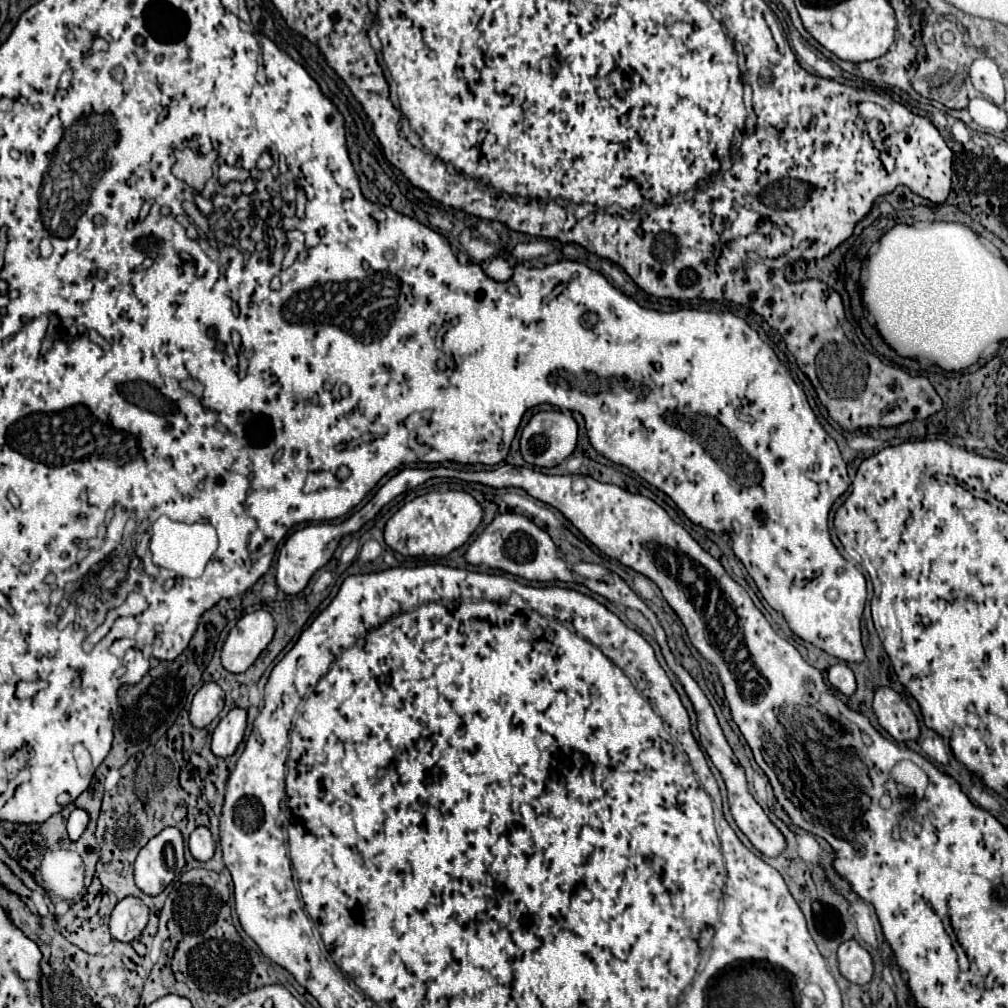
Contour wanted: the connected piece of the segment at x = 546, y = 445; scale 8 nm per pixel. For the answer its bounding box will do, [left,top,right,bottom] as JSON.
[521,411,577,467]

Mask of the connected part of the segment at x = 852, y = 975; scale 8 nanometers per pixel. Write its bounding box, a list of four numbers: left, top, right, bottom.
[837,939,873,985]

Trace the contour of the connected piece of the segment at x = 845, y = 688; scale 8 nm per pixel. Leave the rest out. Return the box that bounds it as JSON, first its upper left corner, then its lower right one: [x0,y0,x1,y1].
[829,663,857,695]

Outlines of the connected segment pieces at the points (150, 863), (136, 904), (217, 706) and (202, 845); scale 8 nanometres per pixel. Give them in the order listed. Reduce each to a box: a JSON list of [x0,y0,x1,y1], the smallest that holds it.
[[135,827,183,897],[109,897,149,943],[191,683,225,727],[189,827,215,861]]

